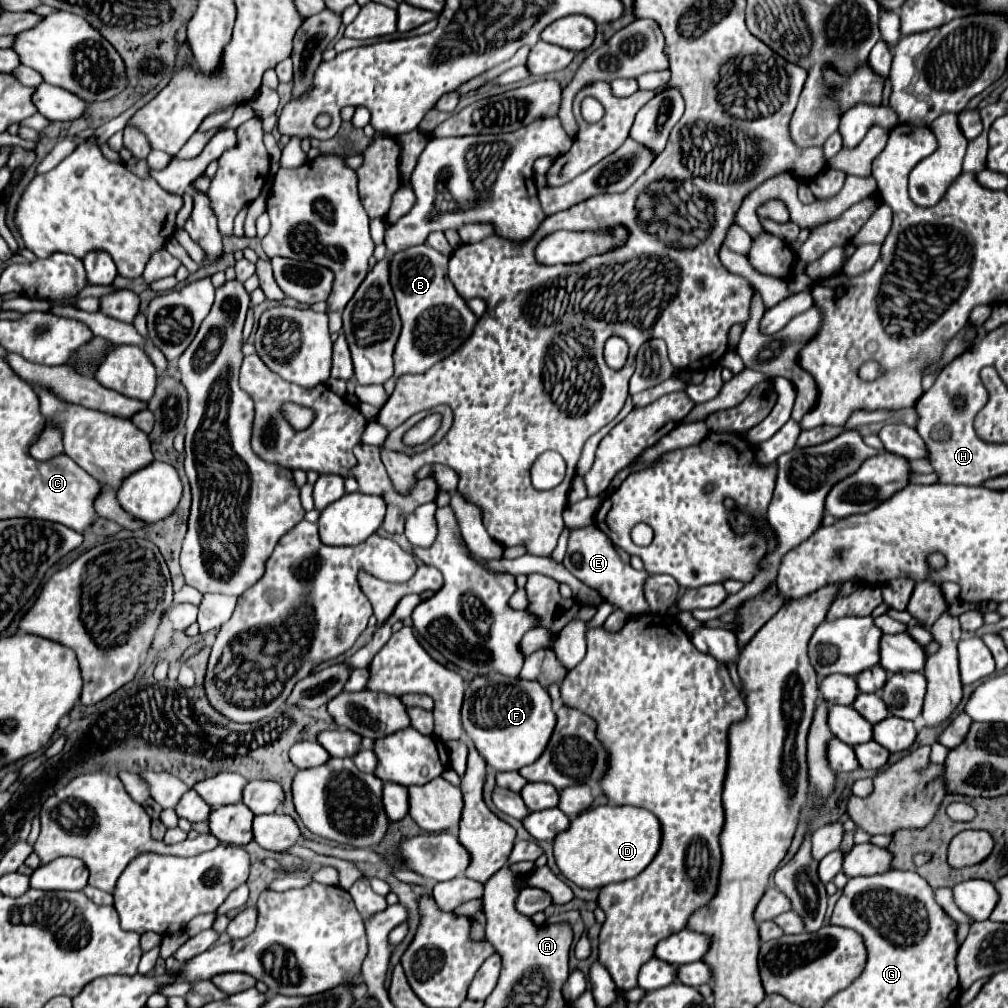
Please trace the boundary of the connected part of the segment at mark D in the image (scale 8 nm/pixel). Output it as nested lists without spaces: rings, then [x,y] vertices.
[[[599,805],[577,815],[567,831],[553,839],[555,861],[561,873],[583,889],[637,877],[657,855],[661,845],[661,825],[653,813],[633,805]]]

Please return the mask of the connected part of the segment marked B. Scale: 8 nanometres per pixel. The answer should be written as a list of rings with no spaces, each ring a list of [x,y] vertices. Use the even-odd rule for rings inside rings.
[[[427,243],[409,247],[397,253],[391,261],[391,285],[397,301],[397,309],[403,321],[401,337],[395,347],[395,375],[391,383],[385,383],[387,395],[391,395],[391,385],[399,375],[423,373],[437,361],[451,355],[463,341],[471,335],[477,317],[467,307],[465,299],[455,291],[447,277],[449,257],[441,255]]]

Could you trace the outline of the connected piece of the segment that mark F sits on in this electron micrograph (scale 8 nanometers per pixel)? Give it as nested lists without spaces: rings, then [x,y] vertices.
[[[481,675],[469,681],[461,721],[479,755],[495,771],[519,771],[537,761],[555,729],[555,713],[547,689],[535,681],[507,675]]]

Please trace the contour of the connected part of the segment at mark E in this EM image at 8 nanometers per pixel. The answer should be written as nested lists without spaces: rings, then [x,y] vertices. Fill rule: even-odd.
[[[587,525],[581,529],[573,529],[569,533],[569,543],[567,543],[567,555],[563,559],[563,565],[567,571],[571,571],[579,581],[589,585],[591,589],[599,591],[599,595],[621,609],[627,617],[631,615],[641,615],[647,613],[647,601],[643,597],[643,583],[647,579],[647,571],[635,571],[629,563],[629,555],[615,547],[611,539],[597,529],[595,525]]]

